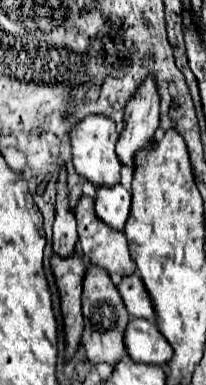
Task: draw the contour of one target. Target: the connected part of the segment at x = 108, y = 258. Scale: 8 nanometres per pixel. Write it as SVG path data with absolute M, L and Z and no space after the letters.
M81 196L79 204L75 206L75 220L77 220L77 232L79 232L79 246L83 250L83 254L95 264L101 266L109 272L109 276L113 276L115 280L133 274L137 268L129 256L129 248L127 248L127 238L123 232L117 232L113 228L109 228L105 222L101 222L95 214L93 208L93 198L89 196Z

